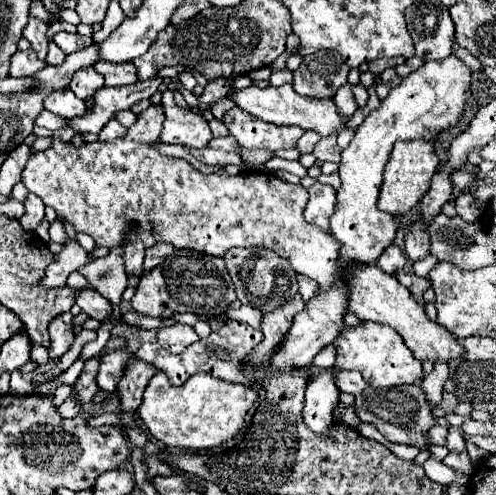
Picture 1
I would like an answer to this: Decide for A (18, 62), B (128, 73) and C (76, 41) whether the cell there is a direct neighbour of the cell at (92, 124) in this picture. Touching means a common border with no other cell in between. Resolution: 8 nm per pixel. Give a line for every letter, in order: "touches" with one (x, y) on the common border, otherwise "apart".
A: apart
B: touches (121, 85)
C: apart

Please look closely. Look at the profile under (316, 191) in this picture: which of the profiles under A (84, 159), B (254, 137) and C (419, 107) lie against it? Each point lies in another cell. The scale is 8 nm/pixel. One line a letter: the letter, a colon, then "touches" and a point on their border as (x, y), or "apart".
A: touches (308, 221)
B: apart
C: touches (333, 212)

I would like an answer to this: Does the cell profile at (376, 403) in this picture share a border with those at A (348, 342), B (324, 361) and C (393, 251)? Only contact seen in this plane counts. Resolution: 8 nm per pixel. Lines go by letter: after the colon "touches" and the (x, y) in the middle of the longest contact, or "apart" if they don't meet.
A: touches (392, 386)
B: apart
C: apart

